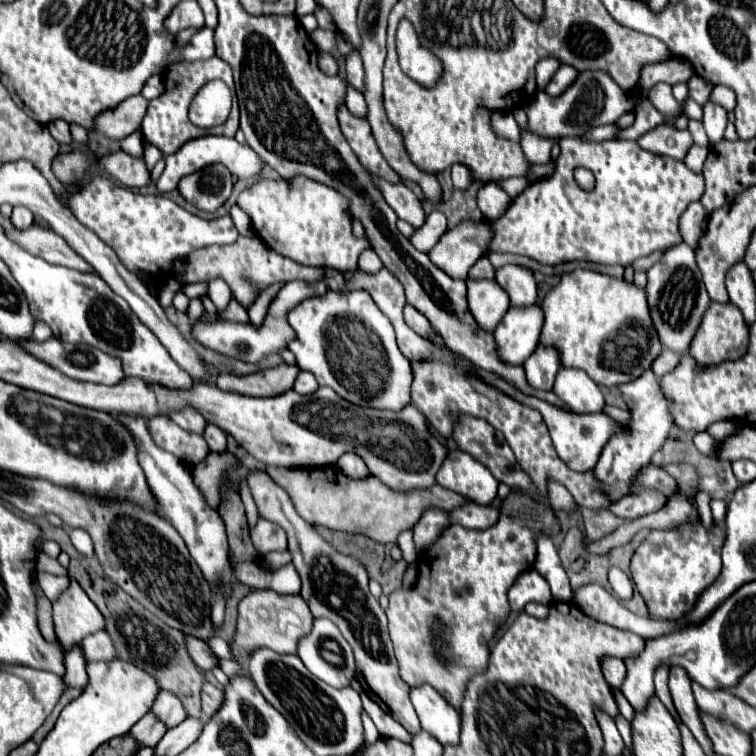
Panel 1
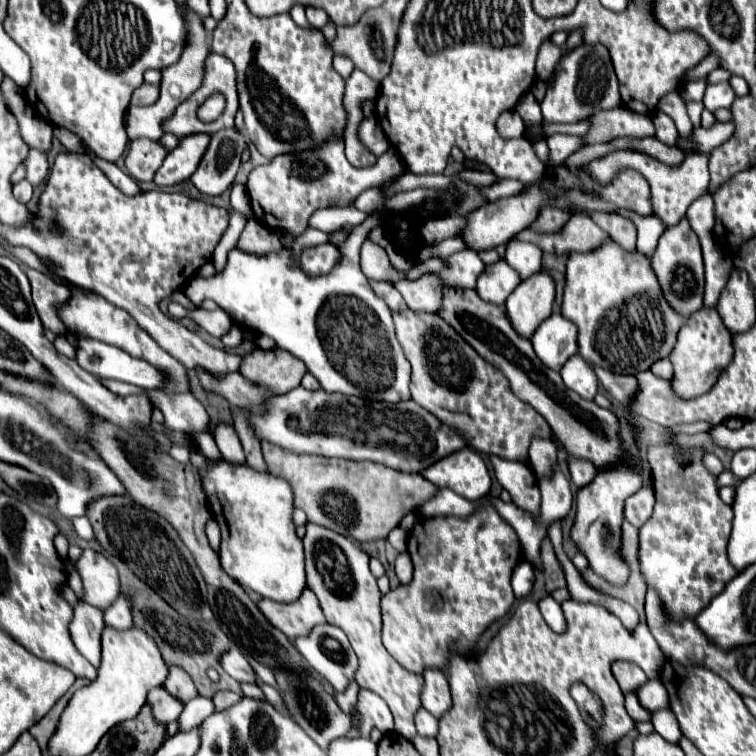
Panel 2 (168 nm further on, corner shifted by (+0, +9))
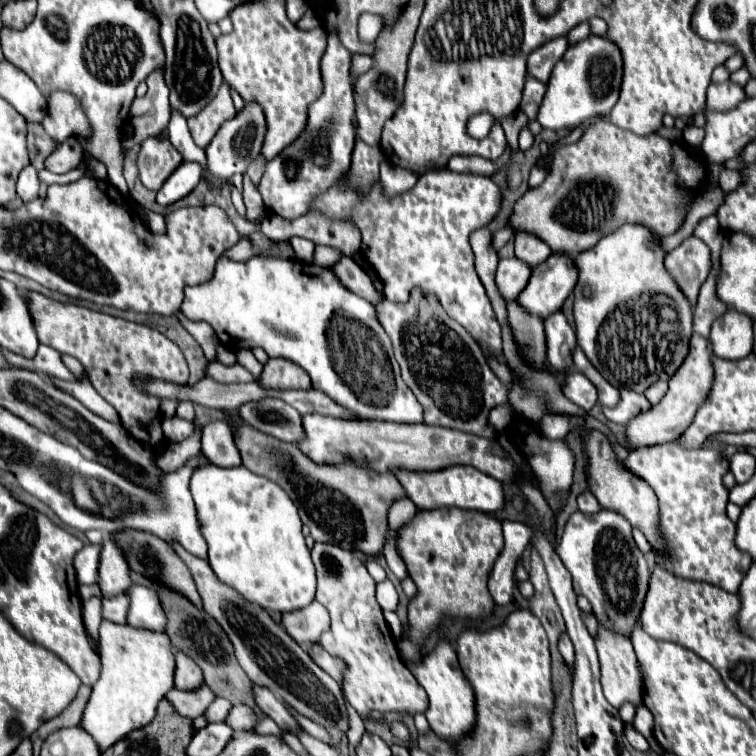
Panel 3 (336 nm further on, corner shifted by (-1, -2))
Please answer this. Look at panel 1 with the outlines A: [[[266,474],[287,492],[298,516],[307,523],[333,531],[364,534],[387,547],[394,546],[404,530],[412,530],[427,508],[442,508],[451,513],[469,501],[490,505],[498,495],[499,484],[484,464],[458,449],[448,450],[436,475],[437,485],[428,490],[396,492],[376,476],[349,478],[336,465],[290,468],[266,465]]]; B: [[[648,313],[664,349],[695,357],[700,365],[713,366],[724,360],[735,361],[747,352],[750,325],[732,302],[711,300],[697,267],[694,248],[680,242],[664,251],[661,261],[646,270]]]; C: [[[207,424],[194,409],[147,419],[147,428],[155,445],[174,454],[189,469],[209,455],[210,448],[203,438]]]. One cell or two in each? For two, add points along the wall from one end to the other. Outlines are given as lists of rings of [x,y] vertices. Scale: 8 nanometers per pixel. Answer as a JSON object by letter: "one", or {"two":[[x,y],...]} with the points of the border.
{"A":{"two":[[437,485],[461,493],[470,500]]},"B":{"two":[[711,300],[694,333],[687,350],[688,354]]},"C":{"two":[[168,417],[183,429],[202,435]]}}

